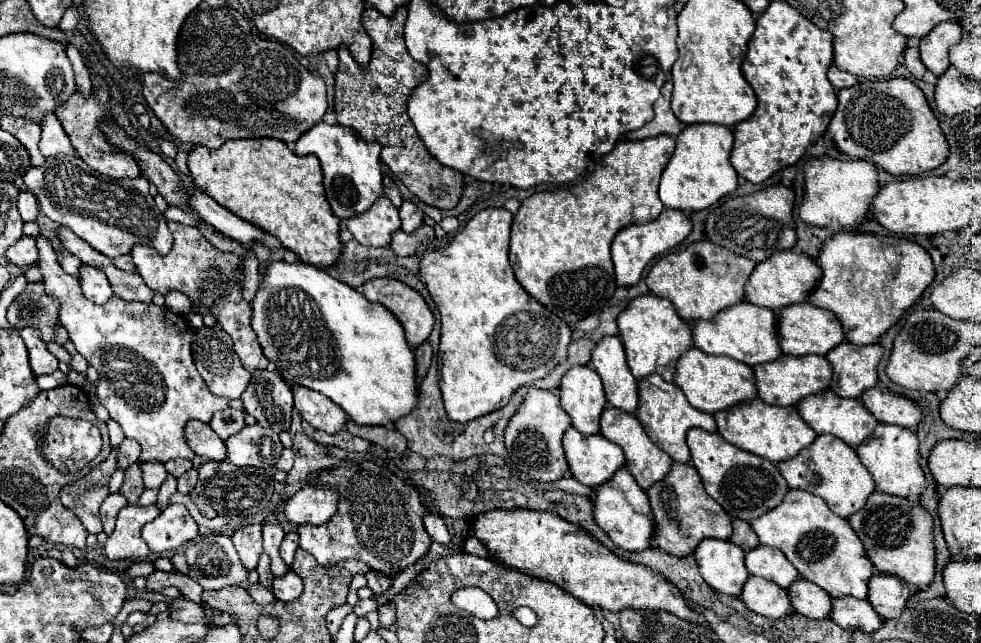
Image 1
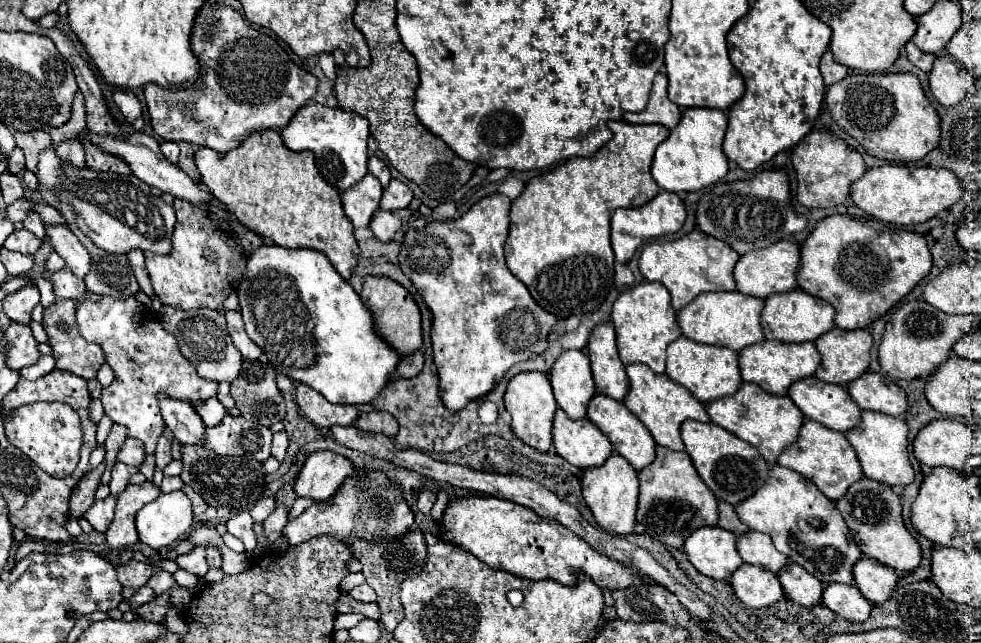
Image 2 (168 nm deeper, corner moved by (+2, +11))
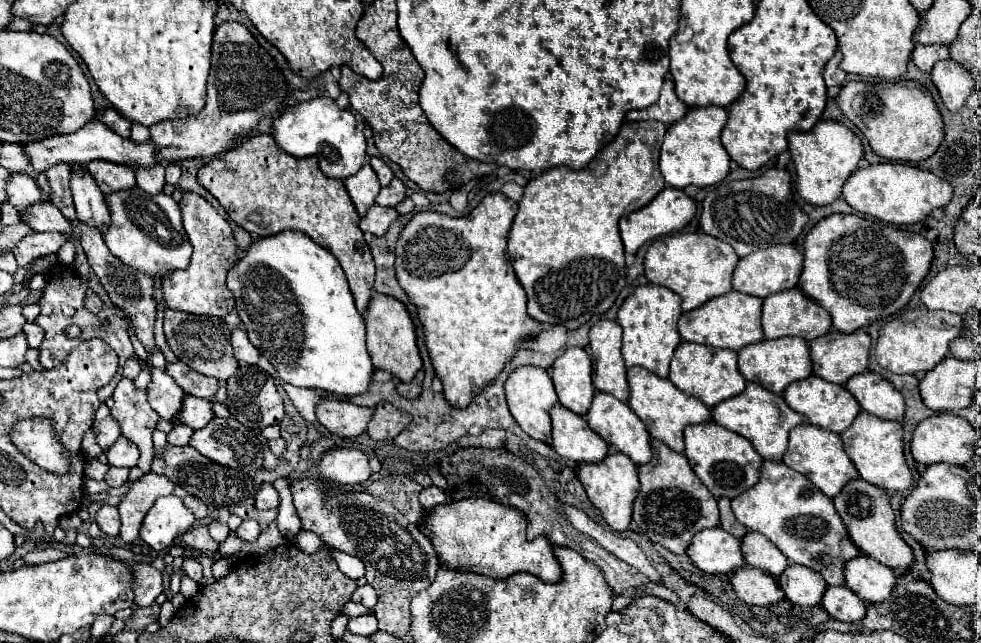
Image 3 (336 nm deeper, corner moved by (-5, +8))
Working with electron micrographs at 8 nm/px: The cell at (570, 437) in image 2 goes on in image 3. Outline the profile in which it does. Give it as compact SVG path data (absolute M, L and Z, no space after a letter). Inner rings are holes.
M554 404L548 412L552 420L552 448L562 458L582 464L600 462L608 454L608 444L590 430L584 416L578 416L560 404Z

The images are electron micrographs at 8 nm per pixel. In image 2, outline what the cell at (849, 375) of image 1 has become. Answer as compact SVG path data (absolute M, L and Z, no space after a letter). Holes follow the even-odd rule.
M833 327L829 333L815 341L821 353L821 365L815 377L825 383L847 385L869 369L869 351L873 347L873 337L865 329L845 331Z

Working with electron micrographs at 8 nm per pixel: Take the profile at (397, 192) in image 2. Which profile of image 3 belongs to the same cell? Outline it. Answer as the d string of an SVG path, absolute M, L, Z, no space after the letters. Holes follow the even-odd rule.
M392 178L392 182L380 190L380 194L376 196L376 204L380 206L396 206L398 202L402 202L406 196L406 186L398 180L398 178Z

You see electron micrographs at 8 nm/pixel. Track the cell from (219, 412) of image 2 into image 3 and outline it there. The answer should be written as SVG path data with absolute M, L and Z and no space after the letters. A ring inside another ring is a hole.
M186 394L184 396L184 406L180 408L180 418L176 418L174 424L186 424L192 430L198 430L198 428L206 426L212 418L214 418L214 412L212 412L212 402L210 400Z

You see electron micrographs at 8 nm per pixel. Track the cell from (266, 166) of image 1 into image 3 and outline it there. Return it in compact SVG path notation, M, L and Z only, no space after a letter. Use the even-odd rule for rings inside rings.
M256 134L200 168L200 184L220 202L228 216L254 236L300 230L340 262L360 314L372 298L376 266L358 228L358 212L342 184L322 174L314 156L294 158L280 150L272 134Z

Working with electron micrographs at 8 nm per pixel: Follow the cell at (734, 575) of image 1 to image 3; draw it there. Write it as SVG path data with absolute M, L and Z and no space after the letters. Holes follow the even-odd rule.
M720 526L696 532L686 554L706 574L730 574L744 566L740 540Z

